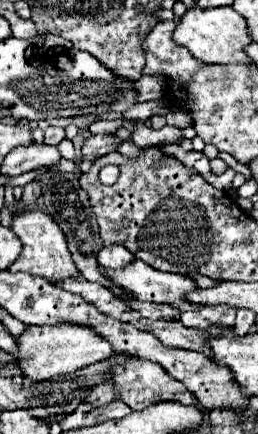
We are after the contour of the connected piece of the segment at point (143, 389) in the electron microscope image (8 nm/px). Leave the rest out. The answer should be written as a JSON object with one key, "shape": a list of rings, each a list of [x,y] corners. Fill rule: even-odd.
{"shape":[[[137,359],[133,363],[125,363],[121,367],[115,367],[111,373],[113,373],[111,381],[119,387],[119,393],[121,393],[119,399],[125,401],[133,411],[141,411],[149,403],[155,403],[155,401],[179,401],[179,403],[185,403],[185,405],[197,403],[195,393],[191,393],[189,389],[185,389],[181,381],[173,379],[163,367],[159,367],[153,361]]]}

